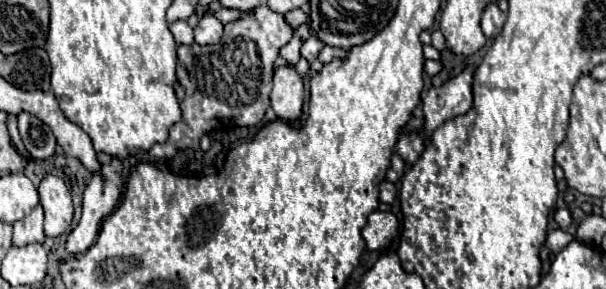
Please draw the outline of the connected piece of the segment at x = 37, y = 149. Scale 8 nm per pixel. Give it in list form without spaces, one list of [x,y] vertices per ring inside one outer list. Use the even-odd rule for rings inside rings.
[[[20,113],[18,115],[18,129],[20,129],[26,149],[30,151],[30,155],[34,159],[46,159],[46,157],[54,155],[54,147],[56,147],[54,133],[36,115]]]

